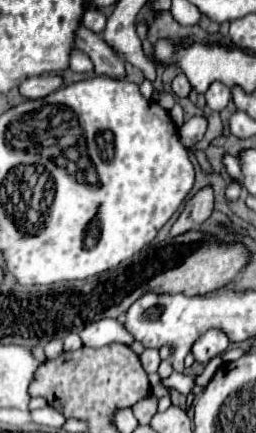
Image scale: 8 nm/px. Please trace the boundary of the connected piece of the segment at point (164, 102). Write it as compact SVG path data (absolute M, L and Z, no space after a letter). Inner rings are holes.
M154 89L154 93L152 93L152 99L162 107L162 109L166 109L166 111L170 111L172 107L174 107L174 95L172 93L158 93L156 89Z

